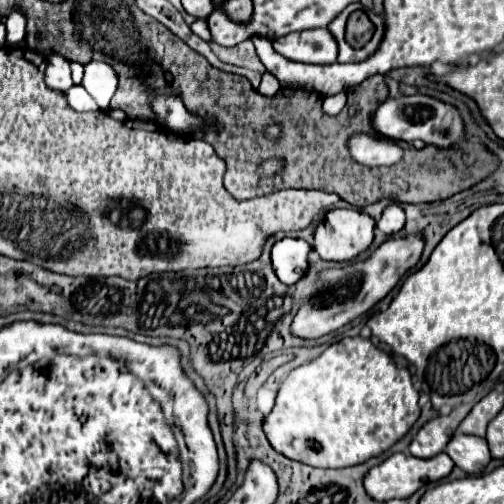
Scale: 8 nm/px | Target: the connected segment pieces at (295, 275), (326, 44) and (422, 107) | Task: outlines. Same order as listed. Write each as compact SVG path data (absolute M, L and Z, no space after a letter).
M302 239L276 241L270 251L272 269L274 269L276 277L286 285L296 283L302 277L302 273L308 269L306 255L310 251L312 251L312 245Z
M308 29L288 33L274 41L274 49L290 61L298 63L336 63L338 43L328 29Z
M426 95L388 97L388 101L378 105L376 111L372 113L372 127L374 127L376 135L386 137L390 141L412 143L416 139L422 139L426 145L436 145L436 147L450 147L464 133L464 125L462 125L462 119L460 119L456 107L446 105L446 103L426 97Z

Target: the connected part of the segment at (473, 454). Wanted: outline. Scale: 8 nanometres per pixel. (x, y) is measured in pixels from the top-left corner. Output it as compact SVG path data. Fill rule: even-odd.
M456 433L448 445L446 445L446 453L450 455L450 459L466 473L470 475L478 475L482 473L482 469L488 465L490 457L490 449L488 443L482 437L476 435L462 435Z

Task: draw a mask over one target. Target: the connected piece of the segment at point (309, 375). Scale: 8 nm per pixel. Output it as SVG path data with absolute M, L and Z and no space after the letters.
M344 339L338 345L330 345L314 361L296 367L284 379L274 409L262 421L262 429L270 445L284 457L312 467L340 469L364 463L402 439L419 418L419 397L419 391L412 385L410 371L406 367L398 367L392 355L374 347L370 339Z

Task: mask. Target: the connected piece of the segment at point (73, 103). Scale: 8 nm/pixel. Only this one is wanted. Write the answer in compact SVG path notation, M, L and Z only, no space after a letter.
M74 85L68 91L64 91L64 97L68 99L68 105L76 111L98 111L100 107L96 105L96 101L86 93L86 89L82 85Z

